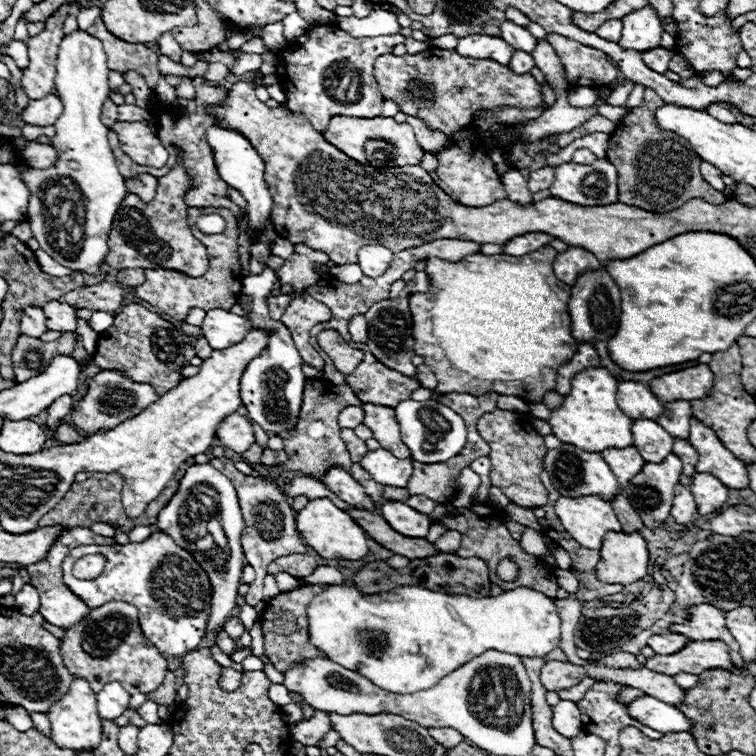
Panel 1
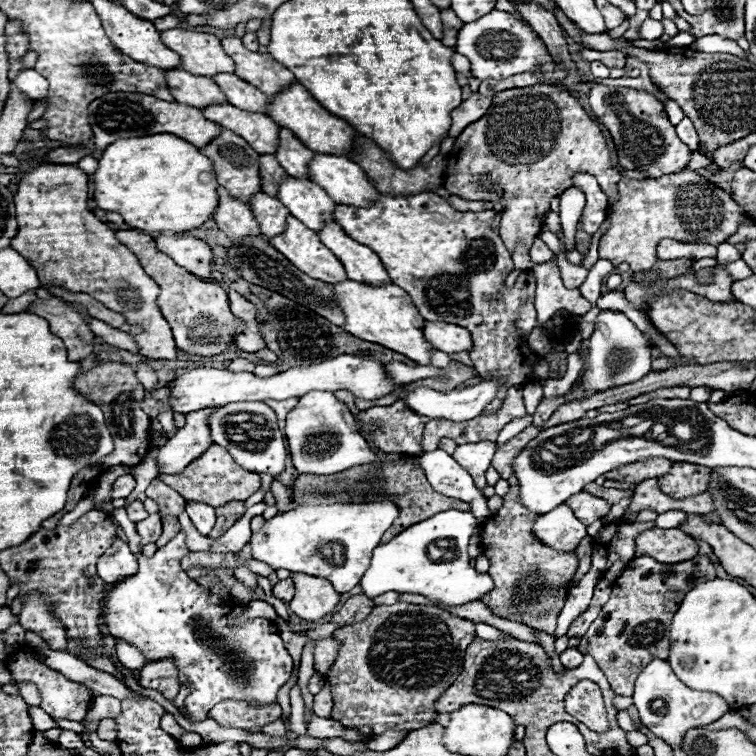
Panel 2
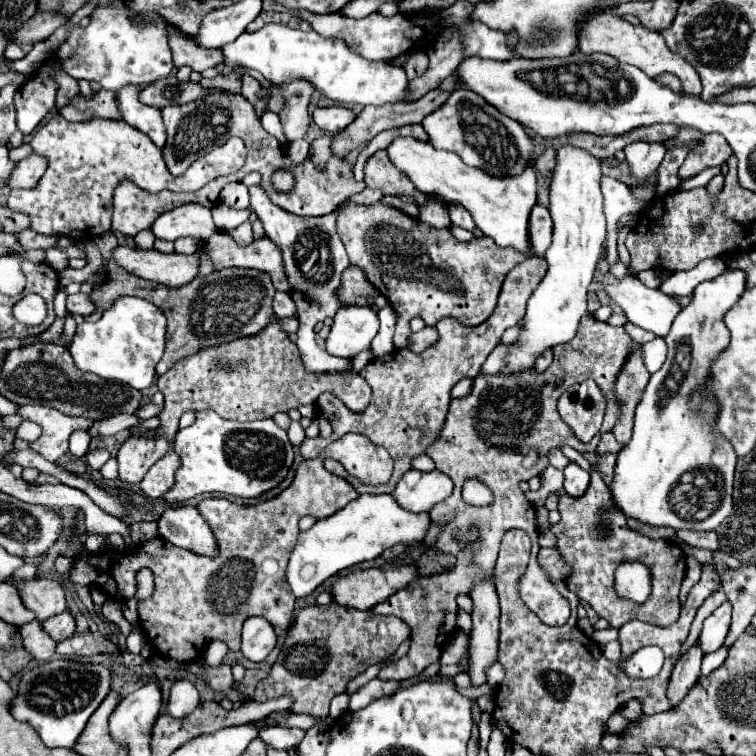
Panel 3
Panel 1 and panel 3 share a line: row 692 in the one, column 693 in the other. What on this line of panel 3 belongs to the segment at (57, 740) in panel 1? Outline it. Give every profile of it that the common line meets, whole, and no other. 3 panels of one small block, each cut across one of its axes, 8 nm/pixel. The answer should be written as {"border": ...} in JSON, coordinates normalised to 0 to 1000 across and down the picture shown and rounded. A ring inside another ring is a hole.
{"border":[[[788,16],[770,32],[767,50],[765,50],[765,63],[772,71],[780,71],[780,69],[807,71],[807,74],[812,74],[820,82],[839,85],[854,101],[873,101],[878,95],[892,98],[894,103],[899,103],[902,119],[907,124],[926,124],[929,122],[929,111],[926,111],[926,103],[923,103],[923,95],[918,93],[918,87],[902,71],[889,69],[886,63],[881,63],[881,56],[873,48],[873,42],[857,40],[849,32],[847,34],[836,34],[828,26],[823,26],[820,21],[812,21],[807,16]]]}

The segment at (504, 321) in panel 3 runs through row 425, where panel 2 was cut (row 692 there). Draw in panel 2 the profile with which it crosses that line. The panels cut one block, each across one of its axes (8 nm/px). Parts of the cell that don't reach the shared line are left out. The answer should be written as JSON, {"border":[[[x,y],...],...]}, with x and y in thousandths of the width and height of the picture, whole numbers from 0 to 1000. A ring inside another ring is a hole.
{"border":[[[524,796],[519,802],[497,802],[484,820],[455,828],[444,833],[442,841],[452,849],[452,857],[429,894],[442,923],[437,950],[492,976],[521,960],[542,968],[574,955],[574,947],[579,944],[574,939],[574,926],[579,926],[579,921],[585,921],[585,915],[606,897],[606,889],[611,886],[611,868],[627,847],[630,833],[627,823],[606,817],[579,802]]]}

